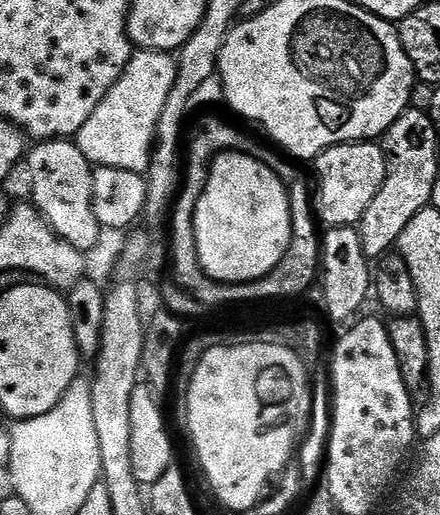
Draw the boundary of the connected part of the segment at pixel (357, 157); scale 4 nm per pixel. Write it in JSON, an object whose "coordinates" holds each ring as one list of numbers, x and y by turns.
{"coordinates":[[354,141,347,145,332,145,317,158,317,193,315,192,315,216,322,226,356,226,363,219,363,211,371,199,379,195,387,171,385,150,373,141]]}

